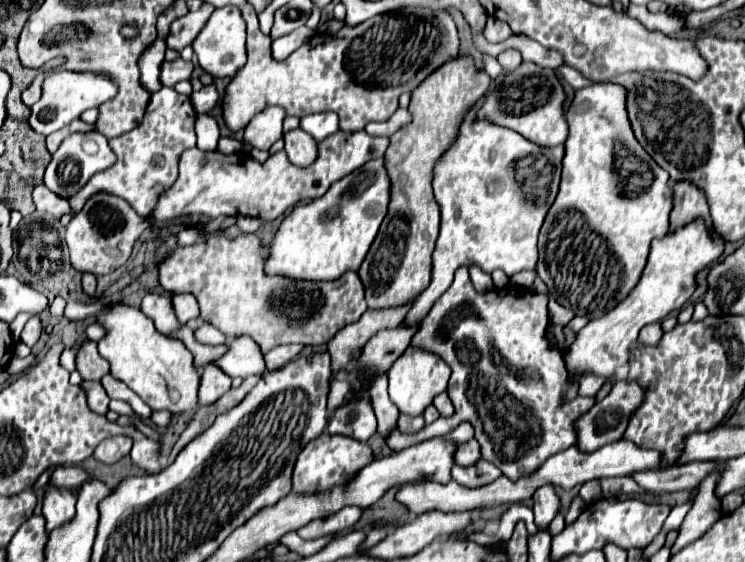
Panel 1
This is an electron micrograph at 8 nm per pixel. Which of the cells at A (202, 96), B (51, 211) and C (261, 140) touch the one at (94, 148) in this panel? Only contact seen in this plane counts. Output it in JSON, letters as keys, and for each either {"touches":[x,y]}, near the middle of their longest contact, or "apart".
{"A":"apart","B":{"touches":[54,191]},"C":"apart"}

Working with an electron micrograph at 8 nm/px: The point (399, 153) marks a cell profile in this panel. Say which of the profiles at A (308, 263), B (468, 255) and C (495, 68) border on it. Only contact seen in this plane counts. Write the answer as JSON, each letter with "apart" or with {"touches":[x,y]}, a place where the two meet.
{"A":{"touches":[385,215]},"B":{"touches":[436,200]},"C":{"touches":[488,74]}}

